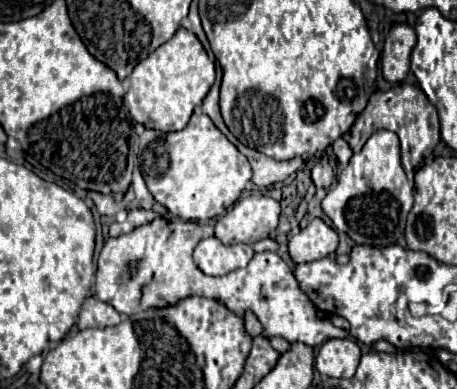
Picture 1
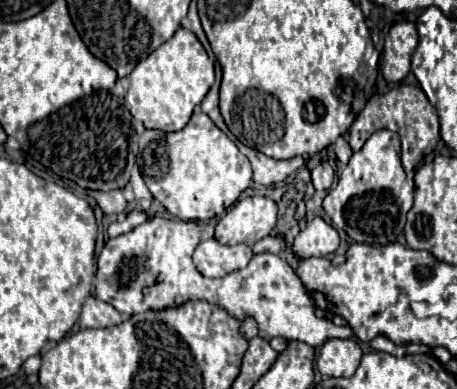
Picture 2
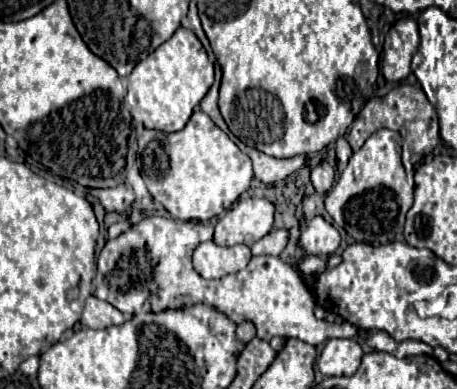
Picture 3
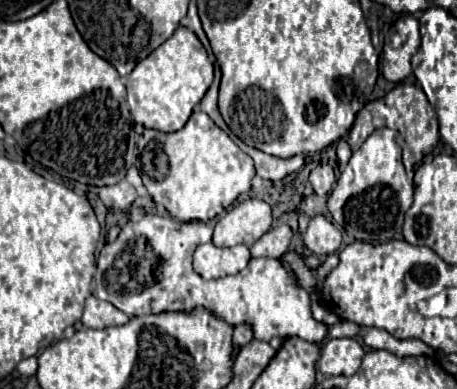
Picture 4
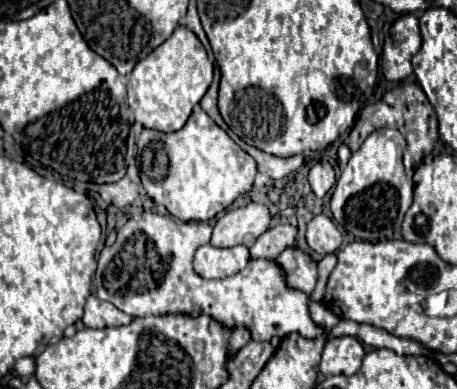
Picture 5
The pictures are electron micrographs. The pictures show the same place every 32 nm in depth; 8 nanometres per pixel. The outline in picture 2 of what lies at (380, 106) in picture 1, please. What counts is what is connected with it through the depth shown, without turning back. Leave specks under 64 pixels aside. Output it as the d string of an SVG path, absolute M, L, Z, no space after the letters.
M400 84L386 94L374 94L368 100L368 104L364 106L364 110L360 112L360 116L356 116L352 128L344 135L344 138L350 142L350 148L356 152L364 146L364 140L380 128L394 130L400 134L402 164L408 177L408 183L414 185L413 177L416 166L422 162L424 156L428 156L436 148L436 144L440 140L436 108L428 102L428 98L420 86Z

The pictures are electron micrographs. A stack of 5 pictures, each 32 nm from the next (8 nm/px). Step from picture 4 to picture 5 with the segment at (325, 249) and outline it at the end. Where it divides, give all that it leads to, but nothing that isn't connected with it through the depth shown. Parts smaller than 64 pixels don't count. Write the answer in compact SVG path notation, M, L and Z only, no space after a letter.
M318 214L308 222L306 240L308 240L308 246L316 254L326 256L326 254L332 254L340 248L342 234L326 214Z

